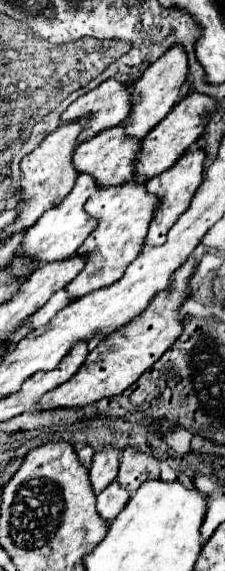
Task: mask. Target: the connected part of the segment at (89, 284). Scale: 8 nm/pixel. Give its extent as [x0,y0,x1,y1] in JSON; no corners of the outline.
[65,179,157,299]

